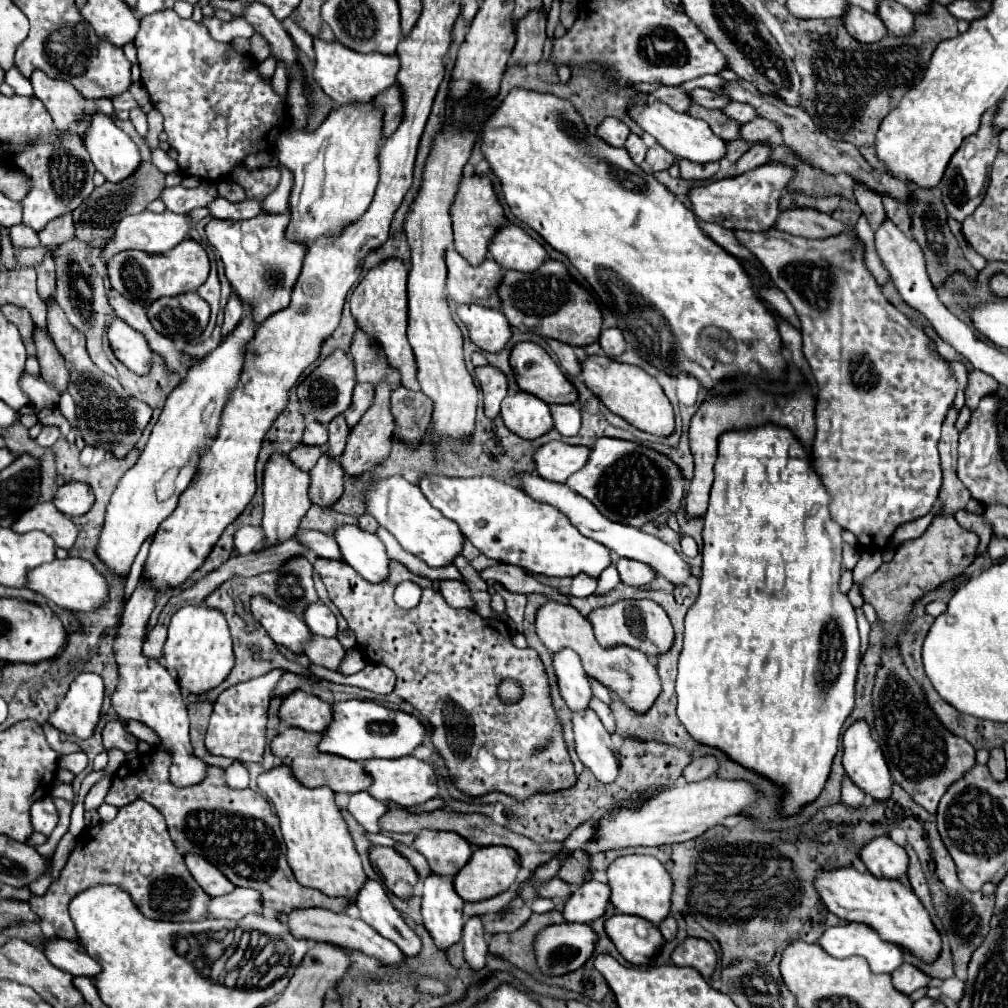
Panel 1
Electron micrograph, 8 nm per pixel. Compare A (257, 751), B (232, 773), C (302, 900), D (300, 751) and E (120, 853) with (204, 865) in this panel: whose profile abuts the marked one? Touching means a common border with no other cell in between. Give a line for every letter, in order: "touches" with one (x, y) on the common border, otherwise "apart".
A: apart
B: apart
C: touches (214, 865)
D: apart
E: touches (194, 878)

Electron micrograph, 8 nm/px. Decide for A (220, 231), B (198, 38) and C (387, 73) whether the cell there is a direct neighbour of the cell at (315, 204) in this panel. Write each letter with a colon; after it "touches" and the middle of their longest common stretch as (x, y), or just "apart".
A: touches (288, 238)
B: touches (279, 138)
C: touches (355, 100)

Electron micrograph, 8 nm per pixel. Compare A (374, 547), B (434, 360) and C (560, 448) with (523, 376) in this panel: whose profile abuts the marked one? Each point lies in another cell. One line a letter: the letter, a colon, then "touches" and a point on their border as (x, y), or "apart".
A: apart
B: apart
C: apart

